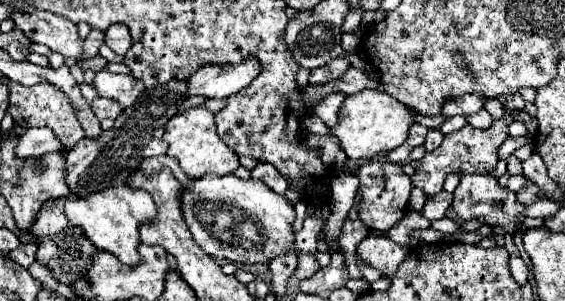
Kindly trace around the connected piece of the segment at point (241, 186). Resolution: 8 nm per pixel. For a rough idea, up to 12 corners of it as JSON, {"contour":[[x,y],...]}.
{"contour":[[261,180],[181,186],[193,240],[249,266],[295,250],[295,208]]}

